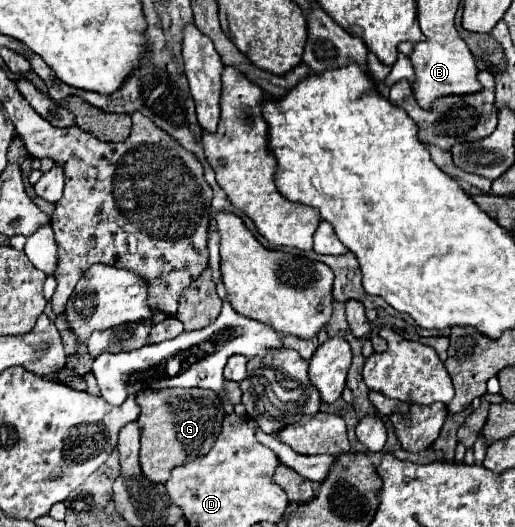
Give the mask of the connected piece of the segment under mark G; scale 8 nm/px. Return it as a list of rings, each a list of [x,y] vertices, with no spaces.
[[[147,388],[137,394],[137,404],[141,408],[137,418],[141,428],[141,468],[151,482],[165,482],[175,466],[205,456],[213,448],[225,418],[221,398],[203,388]]]

